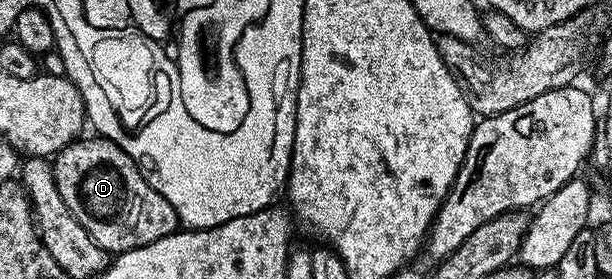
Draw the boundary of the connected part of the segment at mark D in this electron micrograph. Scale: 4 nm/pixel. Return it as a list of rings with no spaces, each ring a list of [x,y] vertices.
[[[99,135],[91,136],[77,139],[61,149],[55,154],[52,166],[58,195],[62,195],[74,219],[112,255],[149,245],[177,232],[174,207],[146,183],[136,161],[112,141]]]

